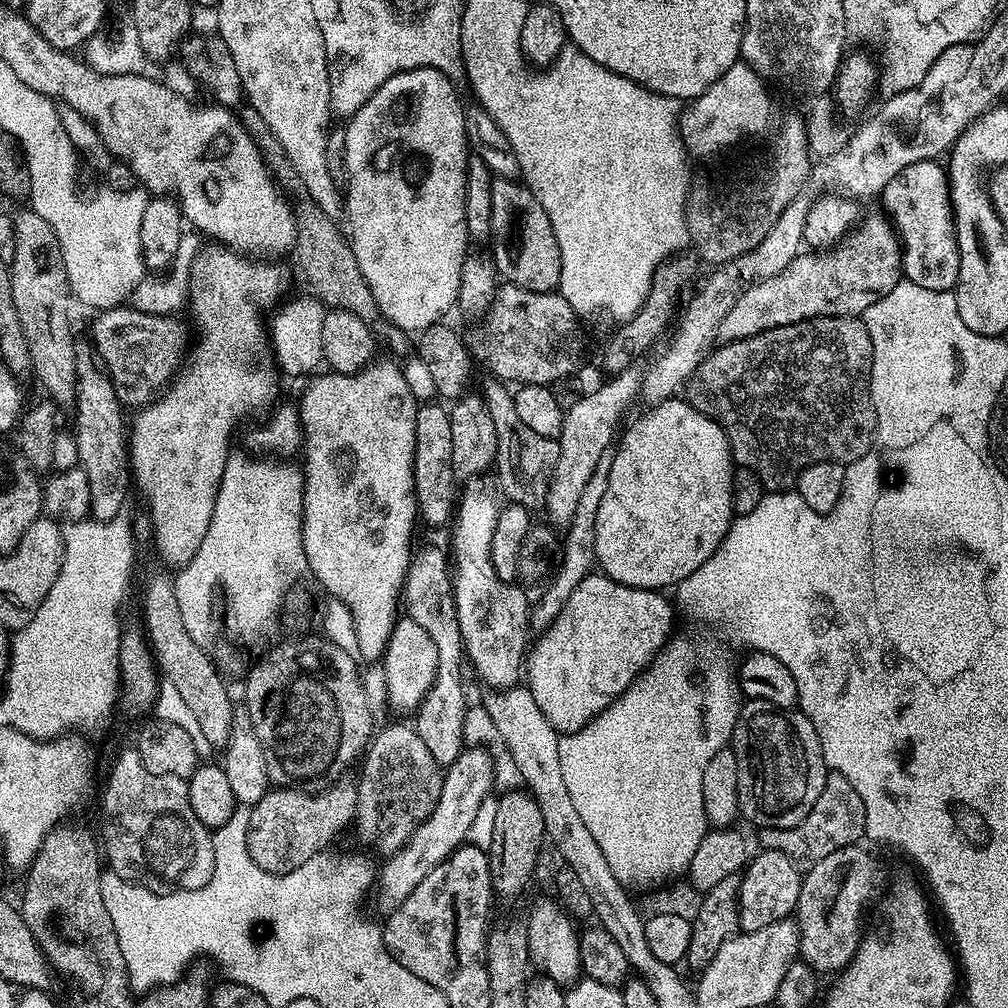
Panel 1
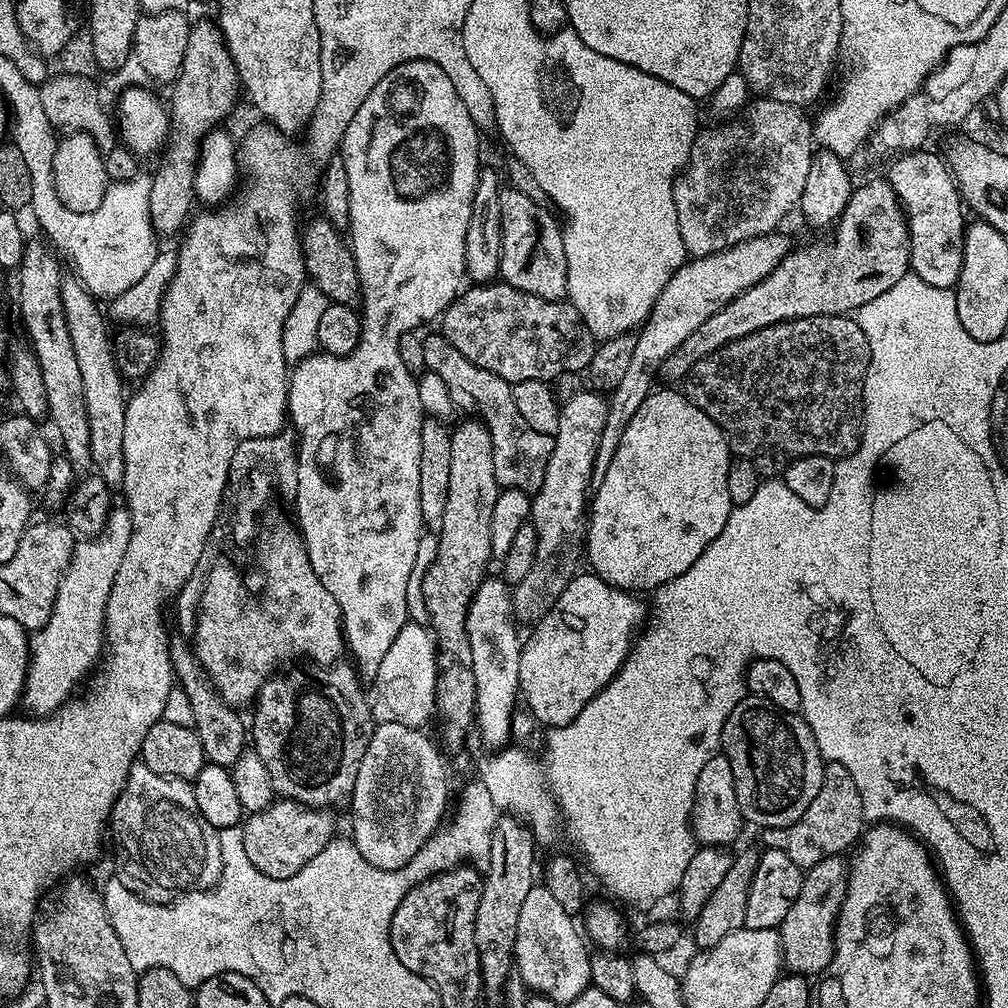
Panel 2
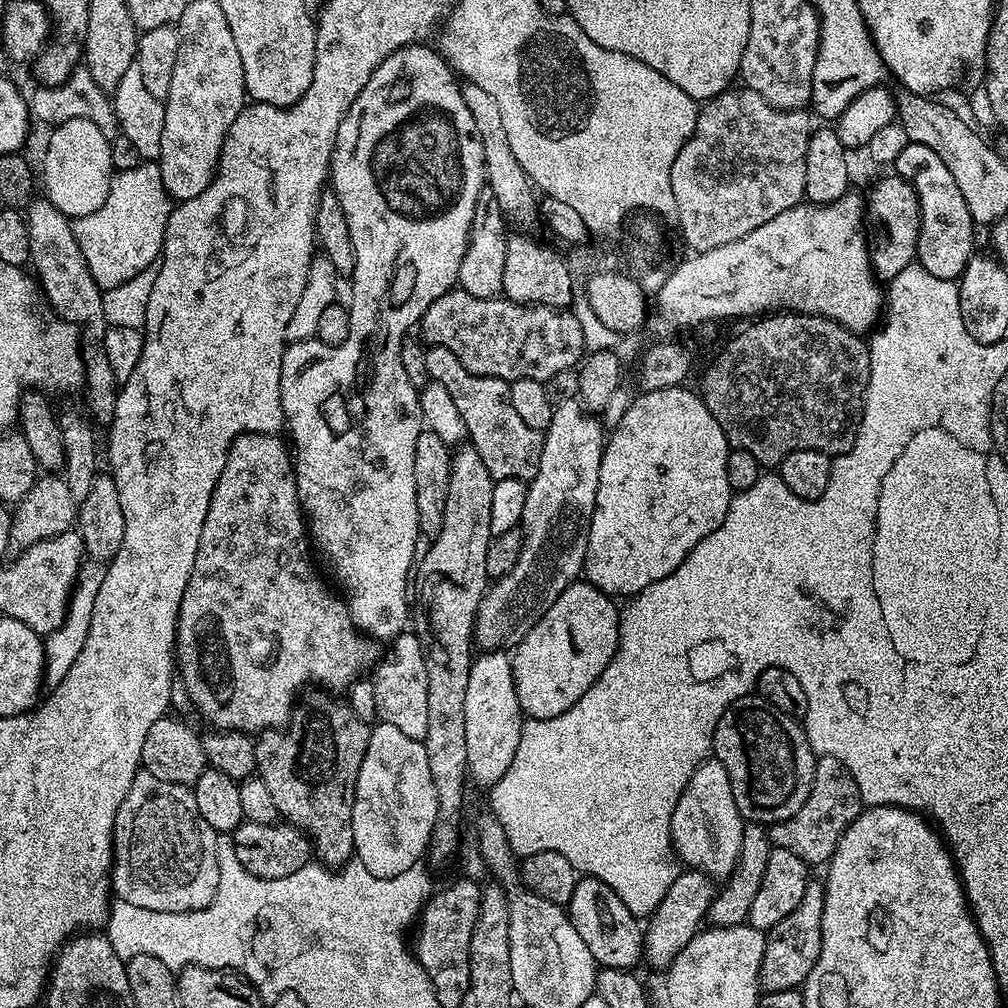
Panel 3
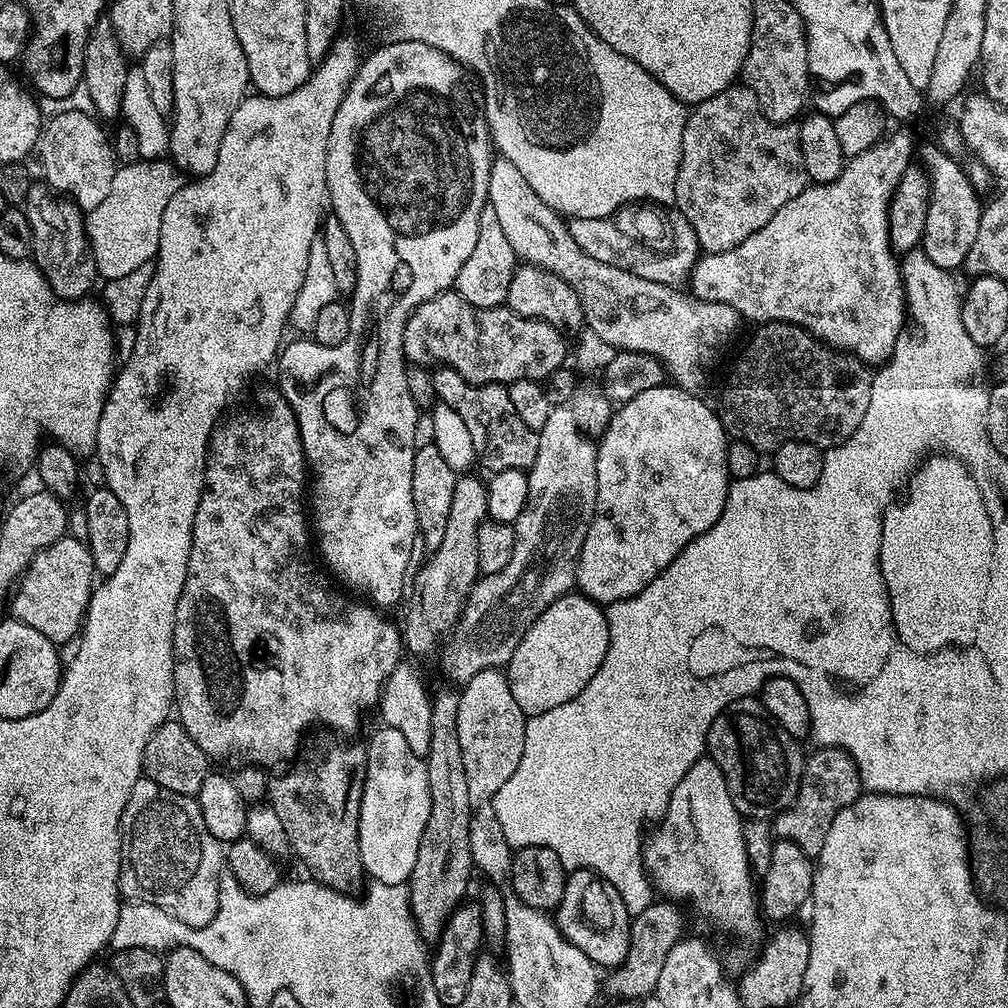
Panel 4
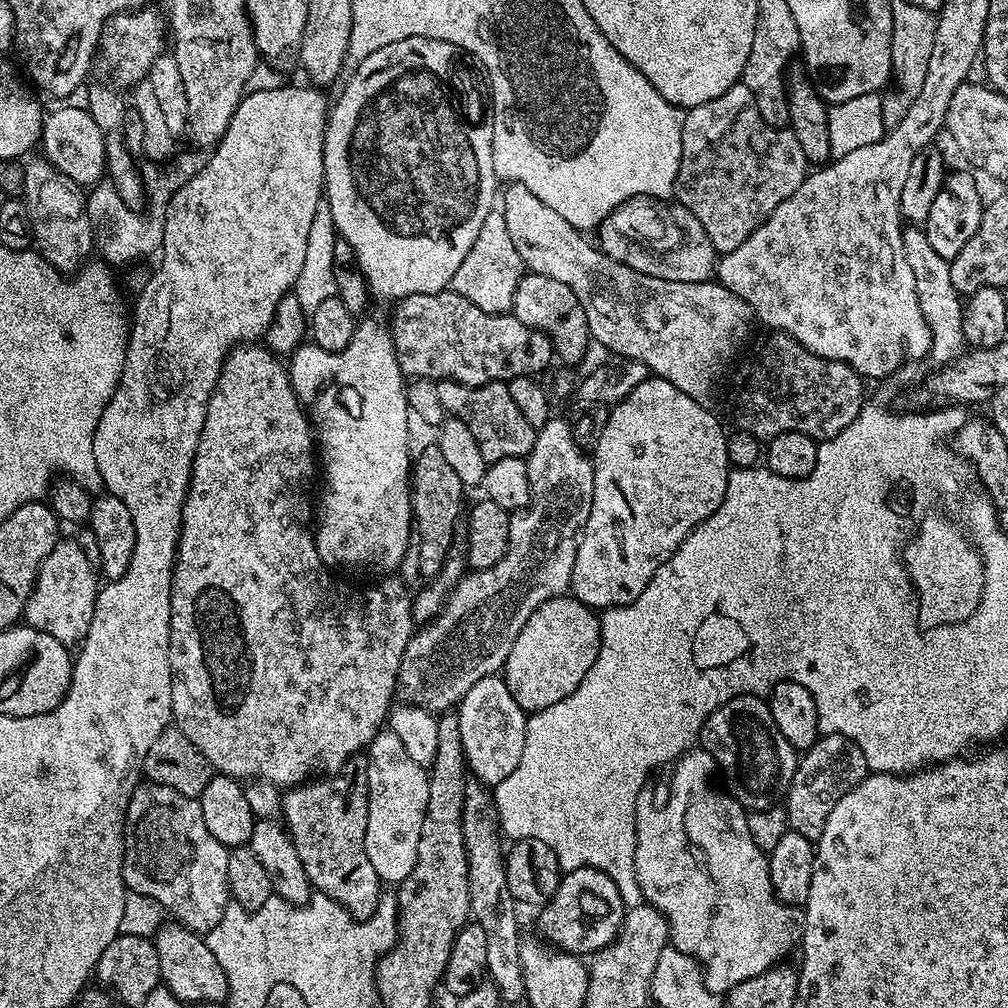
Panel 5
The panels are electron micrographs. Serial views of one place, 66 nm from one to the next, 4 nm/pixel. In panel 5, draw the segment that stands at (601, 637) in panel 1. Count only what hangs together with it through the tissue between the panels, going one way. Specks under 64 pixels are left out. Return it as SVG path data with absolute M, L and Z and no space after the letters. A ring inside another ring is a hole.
M571 594L555 596L530 614L530 622L522 626L522 634L510 649L502 675L510 694L514 694L514 702L525 714L541 712L578 690L578 682L594 666L599 649L599 615Z

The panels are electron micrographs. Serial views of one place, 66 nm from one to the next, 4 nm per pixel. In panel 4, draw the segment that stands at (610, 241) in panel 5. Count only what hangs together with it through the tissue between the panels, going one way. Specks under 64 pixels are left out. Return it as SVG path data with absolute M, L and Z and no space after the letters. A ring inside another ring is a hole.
M652 202L631 203L610 216L586 219L581 216L567 219L570 236L582 251L598 262L629 270L638 278L662 285L681 287L691 277L700 257L700 244L693 227L675 208L664 210Z

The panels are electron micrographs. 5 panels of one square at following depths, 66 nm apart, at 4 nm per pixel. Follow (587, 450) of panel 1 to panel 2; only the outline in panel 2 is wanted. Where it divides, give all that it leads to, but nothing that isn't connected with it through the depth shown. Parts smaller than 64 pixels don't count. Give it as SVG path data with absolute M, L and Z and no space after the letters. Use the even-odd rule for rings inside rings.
M595 390L587 391L576 392L568 401L565 399L561 403L558 430L554 437L554 450L546 466L546 478L542 478L542 486L532 496L530 523L536 528L536 560L512 592L512 607L521 621L524 619L535 622L546 615L562 594L562 590L566 590L572 577L577 575L576 563L582 560L582 549L586 544L586 501L590 496L592 467L595 452L598 450L599 436L605 425L608 406L607 399L601 393Z

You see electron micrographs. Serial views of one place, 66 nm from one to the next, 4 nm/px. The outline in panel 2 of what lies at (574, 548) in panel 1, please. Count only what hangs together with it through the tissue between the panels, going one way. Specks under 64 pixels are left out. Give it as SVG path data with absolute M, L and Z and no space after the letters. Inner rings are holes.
M780 235L754 236L751 240L744 240L724 252L689 259L671 276L670 282L663 287L662 294L656 296L651 314L637 333L633 357L630 358L625 376L615 390L609 393L607 399L606 421L599 436L598 450L595 452L592 467L593 489L602 486L602 478L606 478L610 461L614 458L624 429L652 391L654 386L652 382L654 378L656 379L654 369L659 367L659 364L673 353L706 318L712 317L718 309L726 306L734 298L738 298L745 290L757 284L762 278L766 278L777 268L780 261L790 252L787 238Z

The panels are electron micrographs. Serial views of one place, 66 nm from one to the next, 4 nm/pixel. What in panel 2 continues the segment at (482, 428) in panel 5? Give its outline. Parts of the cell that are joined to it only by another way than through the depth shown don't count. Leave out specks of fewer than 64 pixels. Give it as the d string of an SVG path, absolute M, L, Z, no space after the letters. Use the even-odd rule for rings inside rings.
M444 335L423 337L423 357L425 369L438 374L450 390L450 398L457 409L464 414L471 414L481 420L490 434L492 457L494 458L494 478L501 489L513 488L529 494L535 494L542 486L542 478L546 478L546 466L550 454L554 450L554 437L550 434L538 434L538 430L530 430L526 426L522 414L514 407L512 385L498 374L490 374L490 370L482 370L482 366L474 366L466 354L454 350Z

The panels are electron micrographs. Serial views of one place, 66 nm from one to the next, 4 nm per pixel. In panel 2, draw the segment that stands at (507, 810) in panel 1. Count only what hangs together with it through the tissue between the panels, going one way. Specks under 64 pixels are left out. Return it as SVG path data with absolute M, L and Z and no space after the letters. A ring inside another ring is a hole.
M504 814L494 826L494 838L490 846L490 866L483 873L482 898L478 902L478 914L474 922L474 942L478 946L480 973L487 995L499 997L514 968L518 914L526 894L534 887L532 867L536 864L537 837L523 820Z

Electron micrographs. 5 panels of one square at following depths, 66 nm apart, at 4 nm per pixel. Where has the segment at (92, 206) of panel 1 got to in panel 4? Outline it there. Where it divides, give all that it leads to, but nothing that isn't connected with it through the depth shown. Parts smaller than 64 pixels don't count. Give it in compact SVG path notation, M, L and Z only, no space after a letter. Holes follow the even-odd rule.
M168 158L138 159L134 163L117 167L110 192L96 208L85 213L85 232L89 251L95 258L97 273L106 280L120 278L139 268L144 262L154 260L161 238L162 216L170 198L184 185L184 176Z

